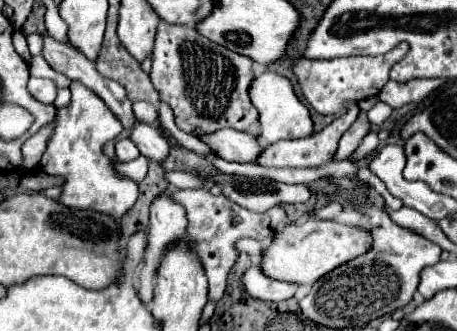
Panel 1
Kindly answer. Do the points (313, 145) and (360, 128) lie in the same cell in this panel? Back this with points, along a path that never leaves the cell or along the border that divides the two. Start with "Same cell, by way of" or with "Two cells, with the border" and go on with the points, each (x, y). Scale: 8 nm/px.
Two cells, with the border (334, 160), (343, 133), (355, 122), (361, 111)

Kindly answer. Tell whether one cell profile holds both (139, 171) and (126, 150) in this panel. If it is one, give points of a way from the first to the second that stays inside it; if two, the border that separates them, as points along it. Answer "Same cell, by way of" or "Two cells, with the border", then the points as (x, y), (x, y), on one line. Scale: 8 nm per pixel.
Two cells, with the border (116, 158), (122, 162), (129, 162), (133, 161), (133, 159), (137, 159), (137, 157), (139, 157), (140, 154)

